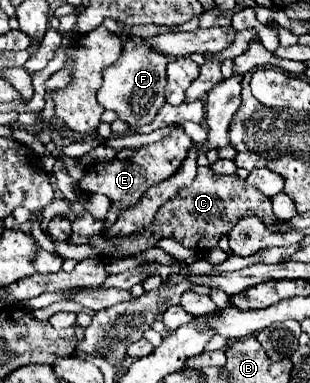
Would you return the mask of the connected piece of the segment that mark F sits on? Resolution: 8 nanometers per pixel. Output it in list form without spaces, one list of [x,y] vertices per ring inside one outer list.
[[[129,38],[123,44],[121,58],[113,62],[113,66],[103,70],[103,84],[97,90],[97,100],[103,108],[115,110],[121,120],[129,122],[131,128],[139,128],[149,124],[157,110],[165,104],[165,84],[167,84],[167,58],[165,54],[157,54],[153,48],[145,46],[145,42],[135,42]]]

